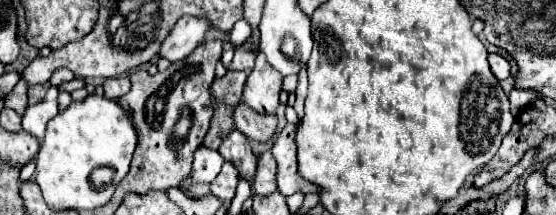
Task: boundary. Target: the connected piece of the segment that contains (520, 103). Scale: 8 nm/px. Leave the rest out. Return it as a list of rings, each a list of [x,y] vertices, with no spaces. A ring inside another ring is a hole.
[[[512,90],[510,92],[510,106],[512,106],[512,114],[520,114],[520,110],[524,110],[538,94],[532,90]]]

